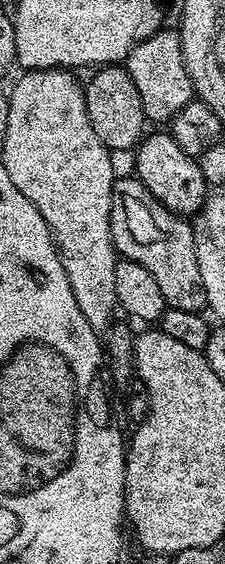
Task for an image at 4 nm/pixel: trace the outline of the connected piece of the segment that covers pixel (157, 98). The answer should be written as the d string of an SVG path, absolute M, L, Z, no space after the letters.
M159 30L131 49L124 61L126 73L136 82L136 91L140 93L140 106L144 106L147 121L162 126L173 120L176 113L195 99L192 78L185 69L182 53L182 38L177 31Z

